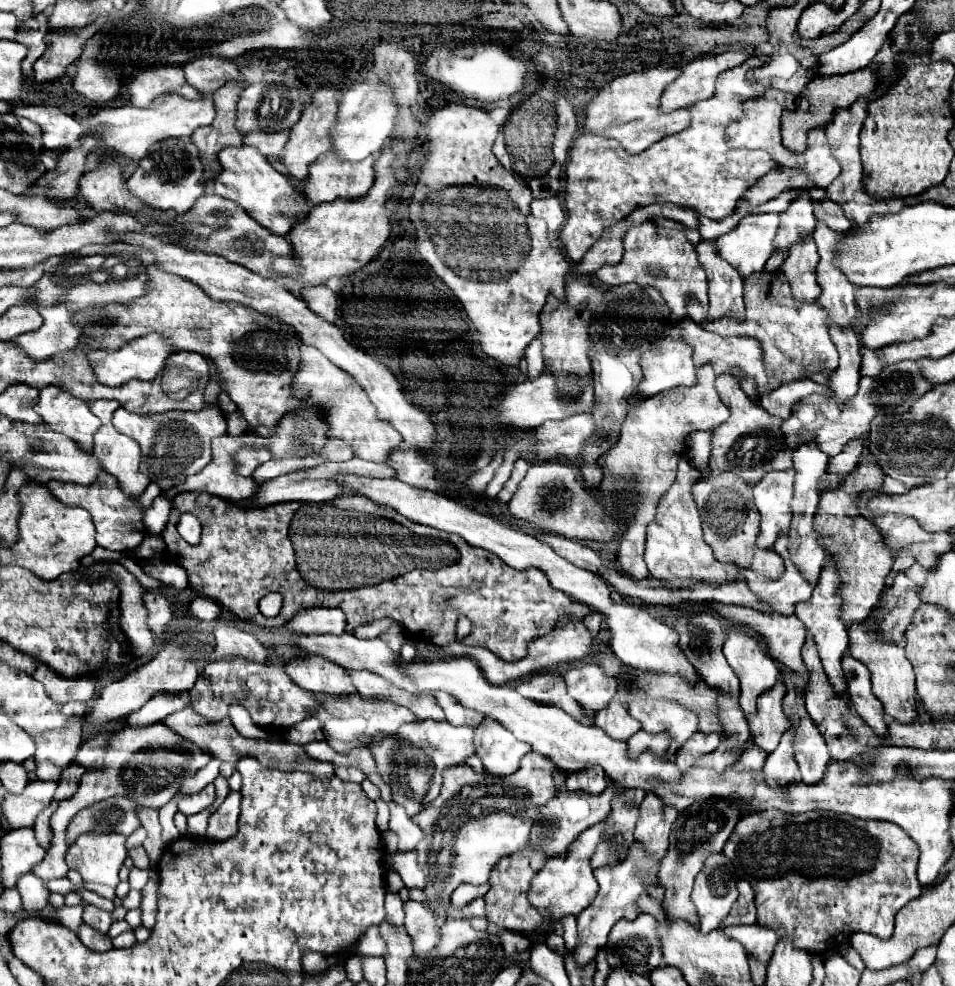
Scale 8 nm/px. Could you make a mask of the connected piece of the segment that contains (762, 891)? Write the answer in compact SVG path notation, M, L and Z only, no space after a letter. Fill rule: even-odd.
M761 810L755 814L747 814L743 816L733 834L729 836L723 854L733 862L737 876L747 880L753 890L755 890L755 904L757 904L757 924L767 926L771 930L777 930L779 938L789 936L793 940L793 946L805 952L817 952L817 954L825 954L829 950L837 950L843 942L847 942L847 938L851 938L851 934L855 932L869 932L877 938L889 938L893 934L895 928L895 914L901 906L905 906L911 898L917 898L921 894L923 888L919 888L919 880L917 880L917 860L919 860L919 846L909 838L909 834L899 826L899 828L865 828L867 836L859 836L859 832L863 832L863 822L859 820L859 826L855 826L855 818L847 818L847 814L821 814L821 812L807 812L807 814L783 814L781 810Z

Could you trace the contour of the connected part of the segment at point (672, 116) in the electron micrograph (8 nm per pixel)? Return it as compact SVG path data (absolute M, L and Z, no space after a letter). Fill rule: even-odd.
M657 66L657 68L645 70L645 72L619 76L613 82L605 84L603 90L591 100L591 104L585 110L587 120L585 120L583 132L593 132L603 138L615 138L621 142L623 150L627 150L629 154L639 154L641 150L647 150L657 140L665 138L667 134L687 128L689 108L681 108L681 110L675 110L669 114L661 114L657 110L659 96L663 94L665 86L673 78L679 76L679 72L681 72L681 68Z

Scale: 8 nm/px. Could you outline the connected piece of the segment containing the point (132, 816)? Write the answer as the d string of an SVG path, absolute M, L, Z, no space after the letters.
M111 798L81 810L67 826L67 844L71 846L71 842L75 842L75 838L79 838L79 834L85 832L117 832L129 836L141 826L135 808L135 802L129 798Z

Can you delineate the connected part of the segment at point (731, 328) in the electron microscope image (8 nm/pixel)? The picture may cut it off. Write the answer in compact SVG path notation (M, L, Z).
M757 272L745 278L745 308L747 318L745 322L739 322L735 318L723 318L709 322L707 318L701 320L701 304L693 298L687 304L691 320L697 324L703 324L707 330L717 332L721 336L749 336L759 338L759 344L763 346L763 362L767 362L767 374L771 374L771 390L775 386L805 380L811 370L827 370L827 374L835 372L837 358L835 358L835 346L829 340L829 328L827 328L827 314L821 310L817 302L805 304L797 302L791 296L791 288L783 272Z

